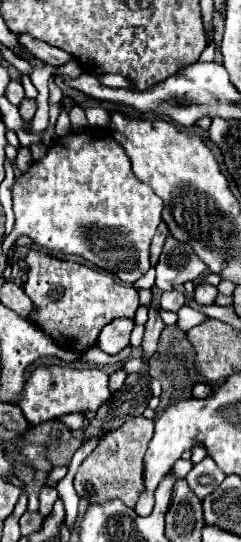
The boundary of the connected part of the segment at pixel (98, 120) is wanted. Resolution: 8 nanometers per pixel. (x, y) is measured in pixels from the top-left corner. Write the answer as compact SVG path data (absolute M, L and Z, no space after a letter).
M89 107L85 109L85 115L89 125L93 127L107 127L110 119L109 112L101 107Z

